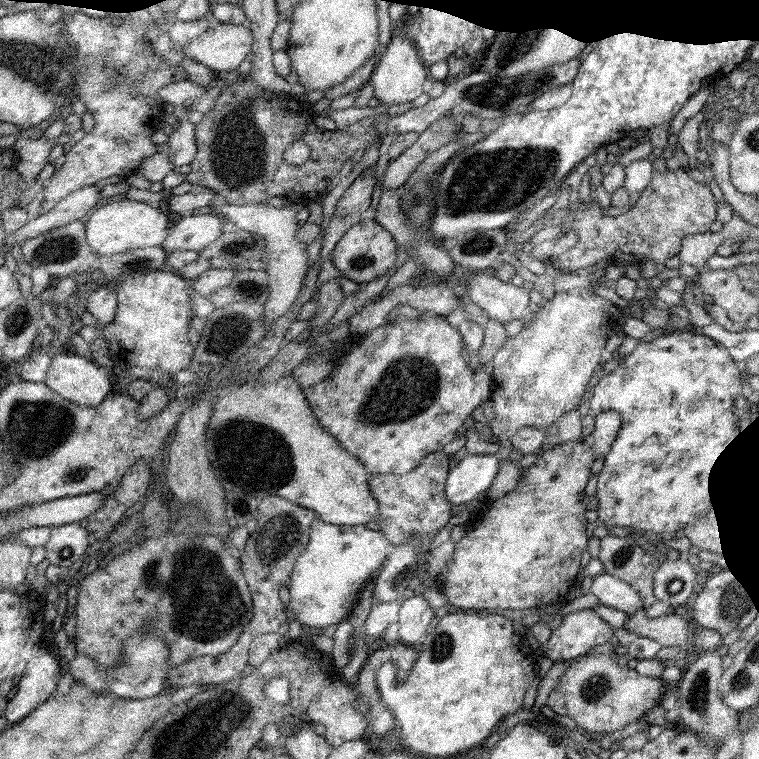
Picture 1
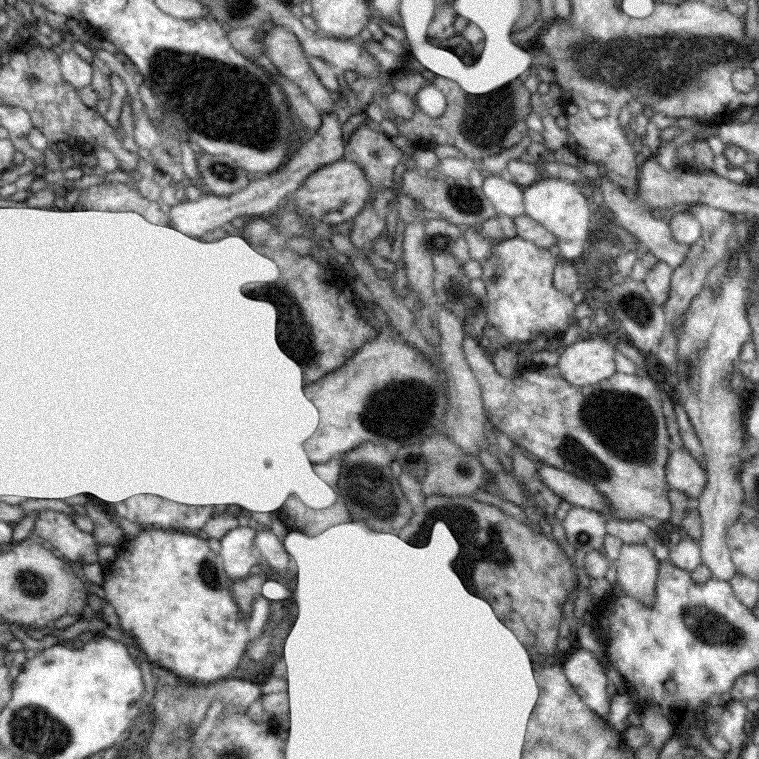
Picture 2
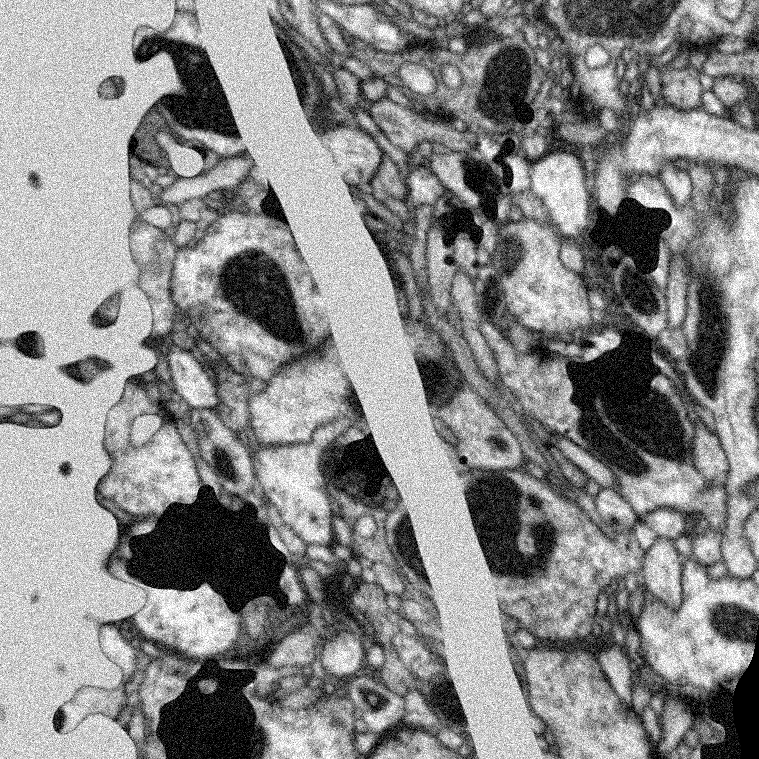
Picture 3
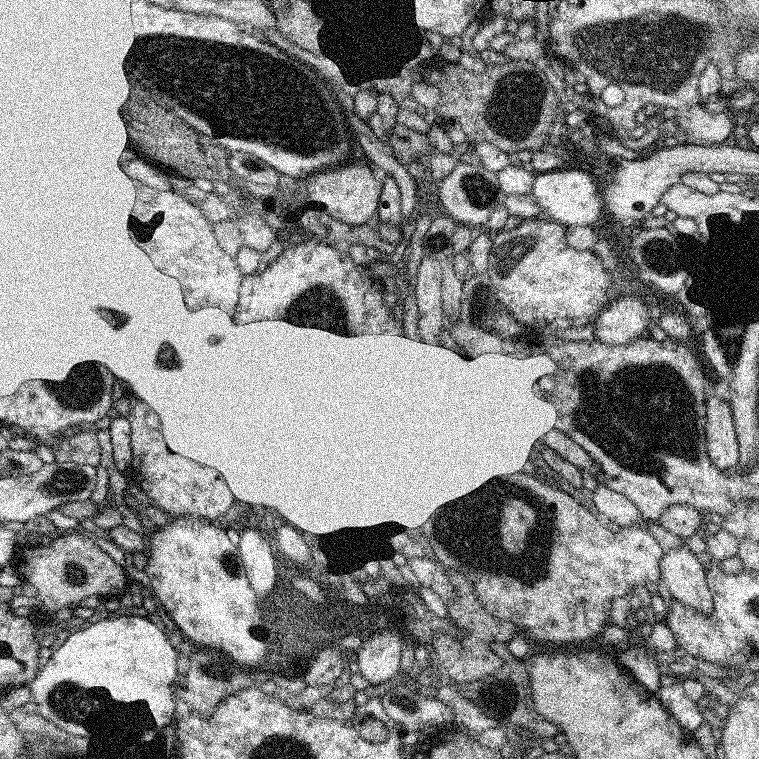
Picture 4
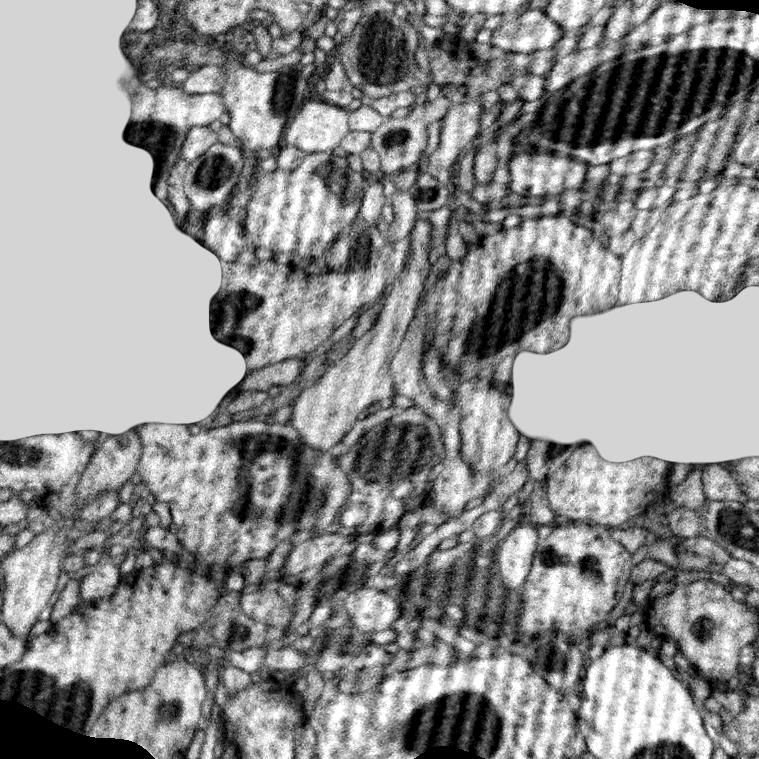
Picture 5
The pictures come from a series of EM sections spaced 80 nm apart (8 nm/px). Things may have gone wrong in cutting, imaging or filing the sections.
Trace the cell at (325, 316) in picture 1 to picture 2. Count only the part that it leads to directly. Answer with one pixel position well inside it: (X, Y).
(366, 227)

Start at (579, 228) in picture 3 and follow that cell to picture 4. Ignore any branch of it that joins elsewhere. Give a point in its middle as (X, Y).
(570, 195)

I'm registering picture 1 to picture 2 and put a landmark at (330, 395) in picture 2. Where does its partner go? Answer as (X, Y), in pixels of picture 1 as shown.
(327, 455)

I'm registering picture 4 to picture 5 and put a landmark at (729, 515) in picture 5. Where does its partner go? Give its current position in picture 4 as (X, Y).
(73, 474)

